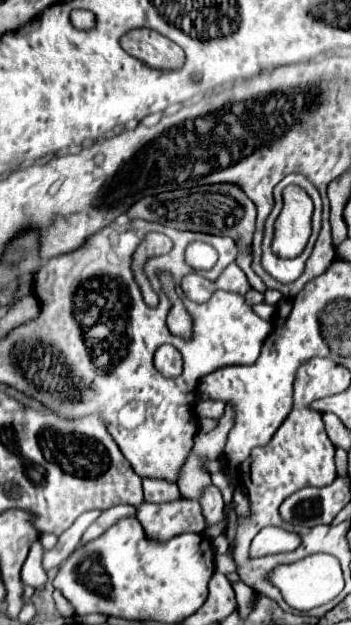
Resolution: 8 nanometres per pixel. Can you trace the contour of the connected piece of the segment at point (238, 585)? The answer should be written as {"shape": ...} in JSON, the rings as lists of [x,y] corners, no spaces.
{"shape":[[[234,581],[232,583],[232,589],[236,593],[236,601],[242,603],[240,609],[250,609],[250,599],[254,597],[254,591],[248,585],[244,585],[242,581]]]}

